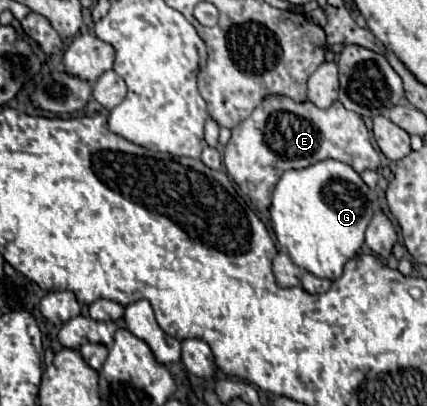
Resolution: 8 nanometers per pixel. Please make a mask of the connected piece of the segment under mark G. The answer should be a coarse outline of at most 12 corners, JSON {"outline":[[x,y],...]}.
{"outline":[[325,159],[285,171],[271,225],[293,263],[335,281],[363,245],[371,189]]}

